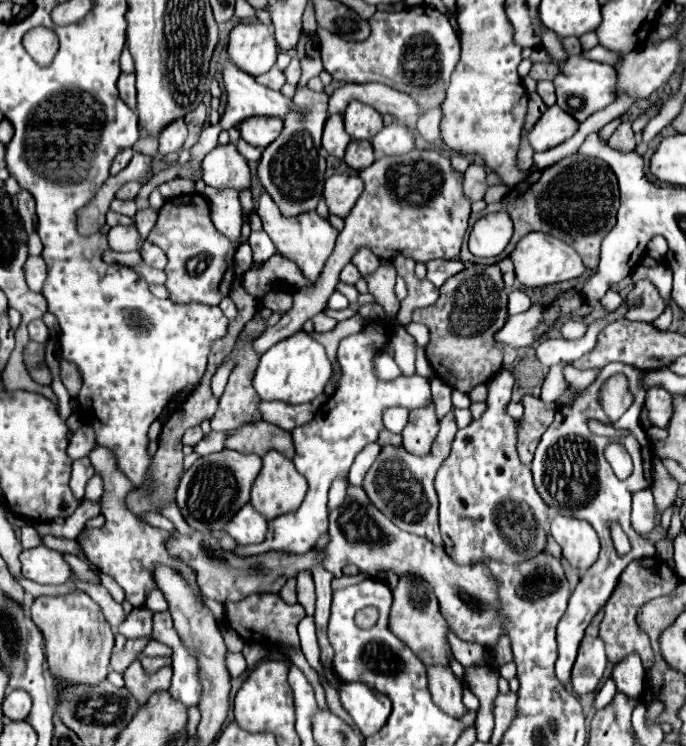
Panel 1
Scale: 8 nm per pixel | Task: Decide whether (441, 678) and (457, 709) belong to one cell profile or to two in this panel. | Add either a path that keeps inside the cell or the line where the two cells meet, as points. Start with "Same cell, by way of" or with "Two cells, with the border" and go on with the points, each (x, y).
Same cell, by way of (447, 689), (450, 705)

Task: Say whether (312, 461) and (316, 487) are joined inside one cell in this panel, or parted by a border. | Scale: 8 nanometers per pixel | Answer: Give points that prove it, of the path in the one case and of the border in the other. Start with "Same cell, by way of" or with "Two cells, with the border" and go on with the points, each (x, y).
Same cell, by way of (315, 474)

